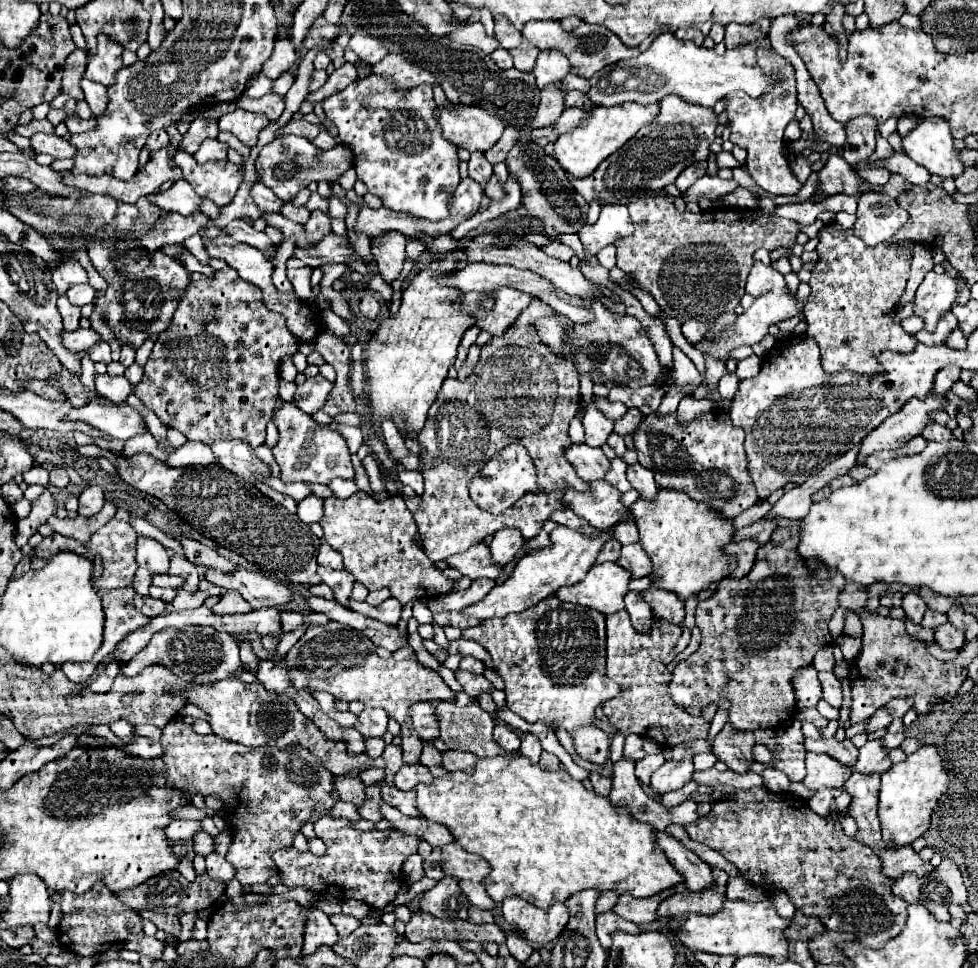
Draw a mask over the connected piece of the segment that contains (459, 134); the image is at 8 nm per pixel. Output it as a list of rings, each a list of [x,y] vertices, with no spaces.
[[[461,106],[457,110],[439,110],[443,136],[469,152],[487,152],[501,138],[505,124],[479,106]]]

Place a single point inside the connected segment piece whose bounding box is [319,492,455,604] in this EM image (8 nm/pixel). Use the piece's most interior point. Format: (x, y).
(375, 539)

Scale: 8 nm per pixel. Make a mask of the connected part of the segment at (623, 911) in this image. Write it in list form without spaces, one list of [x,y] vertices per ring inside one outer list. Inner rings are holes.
[[[671,888],[671,890],[659,892],[657,896],[645,898],[645,900],[637,900],[637,898],[629,896],[629,894],[621,894],[619,900],[617,900],[617,904],[615,904],[615,908],[613,908],[613,912],[617,916],[629,920],[629,922],[635,922],[635,924],[649,924],[649,922],[653,922],[657,918],[657,906],[665,898],[673,896],[673,892],[675,890]]]

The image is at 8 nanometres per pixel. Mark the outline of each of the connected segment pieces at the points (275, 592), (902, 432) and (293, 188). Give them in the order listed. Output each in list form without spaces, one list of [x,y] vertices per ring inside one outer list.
[[[237,568],[237,572],[231,576],[219,570],[207,570],[205,578],[215,586],[239,590],[253,608],[283,606],[293,600],[293,592],[285,584],[277,584],[271,578],[265,578],[263,574],[249,572],[245,568]]]
[[[929,394],[925,400],[909,400],[905,408],[889,416],[879,428],[875,428],[863,442],[857,454],[857,464],[865,466],[865,458],[879,450],[897,450],[913,436],[919,436],[925,424],[931,422],[929,410],[943,410],[945,396]]]
[[[299,136],[275,138],[259,152],[259,158],[255,162],[259,182],[263,182],[267,188],[271,188],[273,194],[277,198],[281,198],[283,202],[291,202],[299,194],[299,190],[303,190],[309,182],[337,180],[337,176],[341,176],[341,172],[349,170],[351,166],[353,166],[353,154],[343,144],[325,152],[325,150],[319,150],[317,146],[313,146],[307,138],[299,138]]]

